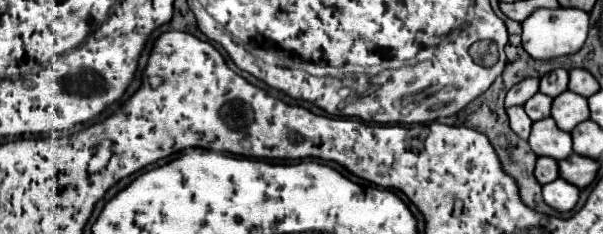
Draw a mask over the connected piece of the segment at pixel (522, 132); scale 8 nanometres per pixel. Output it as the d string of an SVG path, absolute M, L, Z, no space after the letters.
M516 105L516 107L510 107L506 109L508 117L510 117L510 127L514 133L518 133L522 139L528 139L530 135L530 127L532 127L532 119L526 115L524 107L522 105Z

